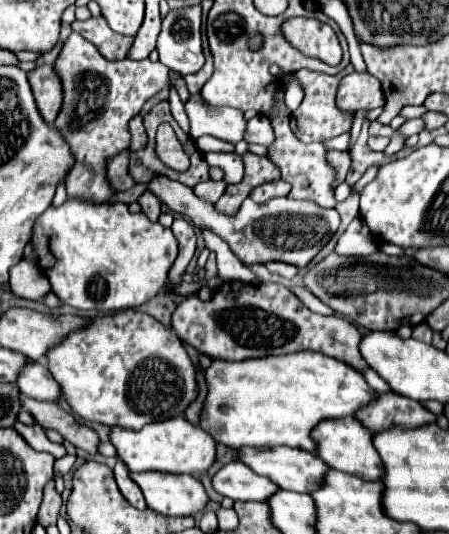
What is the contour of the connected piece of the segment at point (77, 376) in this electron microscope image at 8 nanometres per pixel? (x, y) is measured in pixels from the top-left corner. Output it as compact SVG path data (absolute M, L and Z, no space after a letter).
M128 309L116 315L92 317L88 325L72 331L46 353L48 369L58 383L70 409L86 421L140 429L152 421L164 421L182 415L186 405L196 397L196 367L188 357L182 341L154 317Z

